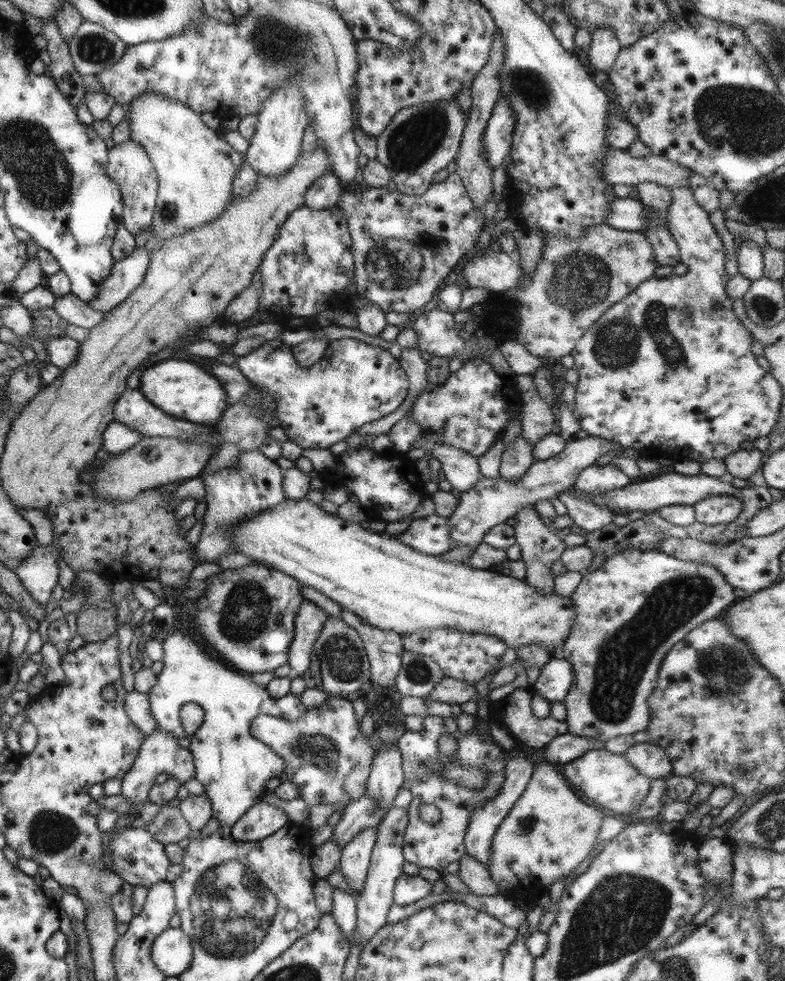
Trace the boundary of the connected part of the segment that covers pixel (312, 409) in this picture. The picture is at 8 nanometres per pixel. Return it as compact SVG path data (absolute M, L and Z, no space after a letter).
M274 338L261 341L259 348L245 356L236 356L233 366L249 383L276 396L274 416L288 440L299 448L328 449L359 426L393 412L405 400L406 374L387 349L340 338L329 340L321 358L309 368L298 366L293 357L290 347Z

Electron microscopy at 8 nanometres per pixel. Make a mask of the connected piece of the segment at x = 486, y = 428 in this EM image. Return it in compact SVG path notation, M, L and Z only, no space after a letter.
M471 359L464 362L457 371L449 373L443 384L433 387L428 383L404 417L416 420L422 426L422 434L437 434L439 438L442 438L443 444L479 457L502 436L510 420L513 420L515 416L521 419L521 405L519 392L511 380L497 374L485 359Z

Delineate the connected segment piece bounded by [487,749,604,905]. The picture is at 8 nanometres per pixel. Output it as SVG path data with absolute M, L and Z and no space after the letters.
M525 750L524 754L532 759L533 772L523 794L496 828L487 870L501 895L517 903L533 900L537 905L540 895L547 894L549 884L566 877L579 862L596 851L604 815L571 792L559 768L539 761L540 751Z

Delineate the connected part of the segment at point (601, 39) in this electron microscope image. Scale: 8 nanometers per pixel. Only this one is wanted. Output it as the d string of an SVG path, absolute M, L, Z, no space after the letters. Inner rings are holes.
M600 26L590 36L587 60L597 72L608 72L619 55L619 41L608 26Z

